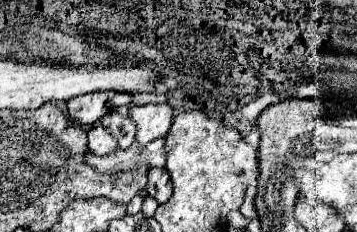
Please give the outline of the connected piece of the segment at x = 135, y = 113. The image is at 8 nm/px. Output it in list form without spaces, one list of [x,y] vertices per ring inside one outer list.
[[[167,104],[133,106],[129,110],[129,118],[133,118],[137,124],[135,142],[139,144],[139,148],[147,148],[149,142],[167,134],[173,120],[173,110]]]

